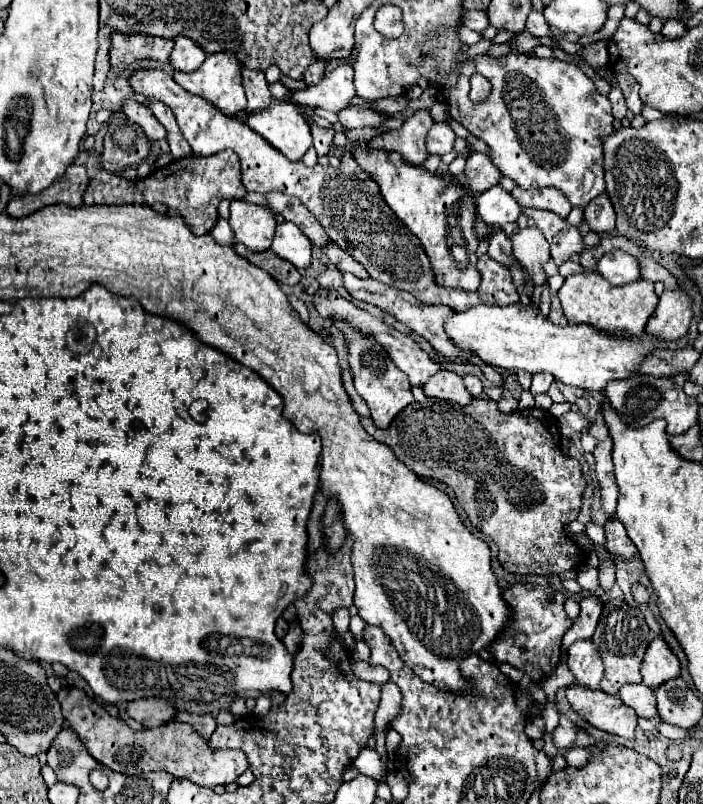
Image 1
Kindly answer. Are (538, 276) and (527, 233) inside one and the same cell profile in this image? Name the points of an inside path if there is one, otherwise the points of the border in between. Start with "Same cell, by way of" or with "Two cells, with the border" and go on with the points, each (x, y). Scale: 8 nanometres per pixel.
Same cell, by way of (533, 255)

